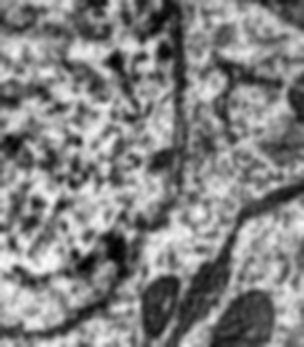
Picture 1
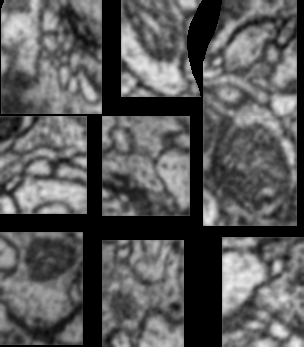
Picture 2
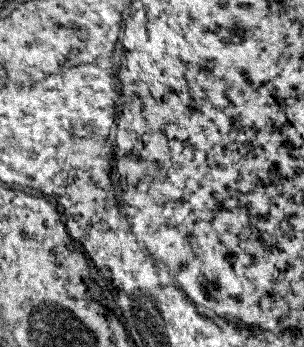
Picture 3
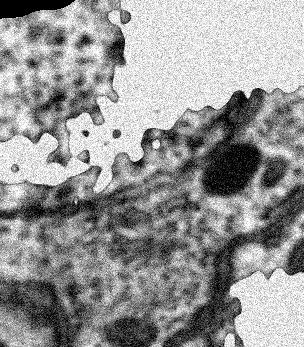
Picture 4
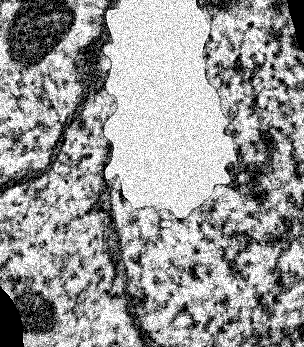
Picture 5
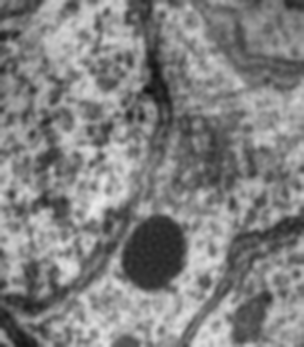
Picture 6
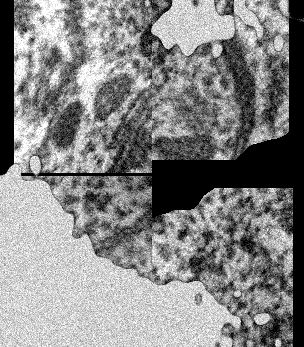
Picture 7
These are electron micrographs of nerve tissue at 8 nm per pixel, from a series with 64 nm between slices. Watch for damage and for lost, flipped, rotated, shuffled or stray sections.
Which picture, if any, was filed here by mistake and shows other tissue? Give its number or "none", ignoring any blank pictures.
2

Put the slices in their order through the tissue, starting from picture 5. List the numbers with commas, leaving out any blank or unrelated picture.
5, 3, 1, 7, 4, 6

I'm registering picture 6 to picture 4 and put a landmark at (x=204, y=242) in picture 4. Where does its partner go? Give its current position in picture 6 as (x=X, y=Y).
(x=226, y=218)

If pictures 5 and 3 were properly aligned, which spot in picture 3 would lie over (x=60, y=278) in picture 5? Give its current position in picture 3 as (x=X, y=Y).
(x=37, y=89)

